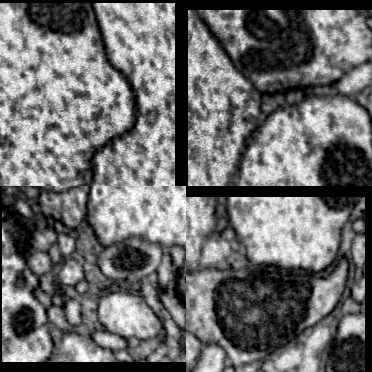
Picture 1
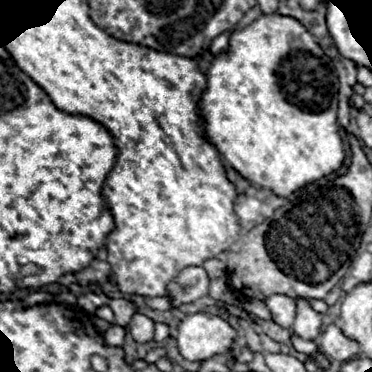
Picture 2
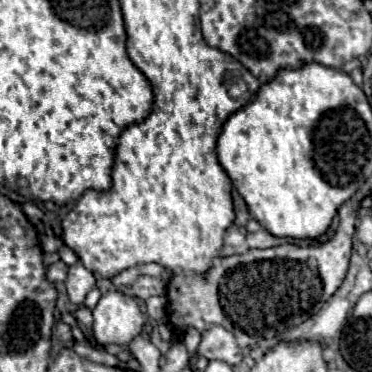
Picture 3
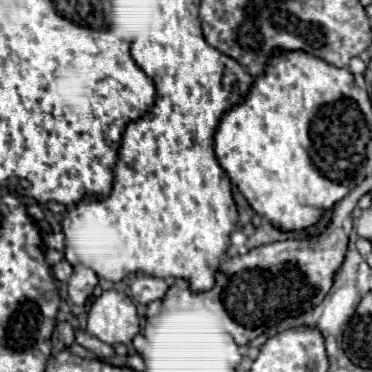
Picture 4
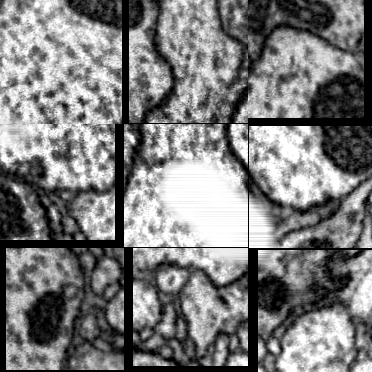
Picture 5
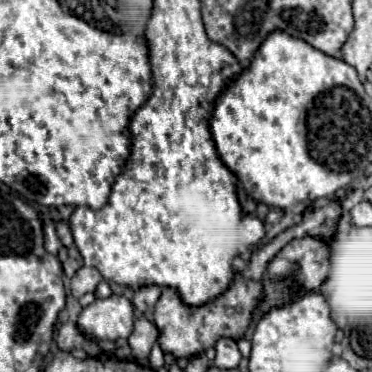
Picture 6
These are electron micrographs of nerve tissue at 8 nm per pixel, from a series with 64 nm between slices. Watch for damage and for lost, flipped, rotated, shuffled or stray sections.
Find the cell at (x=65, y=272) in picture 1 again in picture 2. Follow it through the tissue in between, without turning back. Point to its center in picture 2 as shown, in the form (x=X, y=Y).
(x=141, y=327)

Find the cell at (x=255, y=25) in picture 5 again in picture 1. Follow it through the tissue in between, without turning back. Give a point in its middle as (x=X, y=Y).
(x=284, y=33)

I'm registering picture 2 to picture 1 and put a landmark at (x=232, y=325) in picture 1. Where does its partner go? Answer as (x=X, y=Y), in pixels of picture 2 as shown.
(x=300, y=266)

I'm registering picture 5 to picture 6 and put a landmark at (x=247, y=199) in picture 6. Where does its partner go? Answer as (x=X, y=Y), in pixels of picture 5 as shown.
(x=263, y=194)

